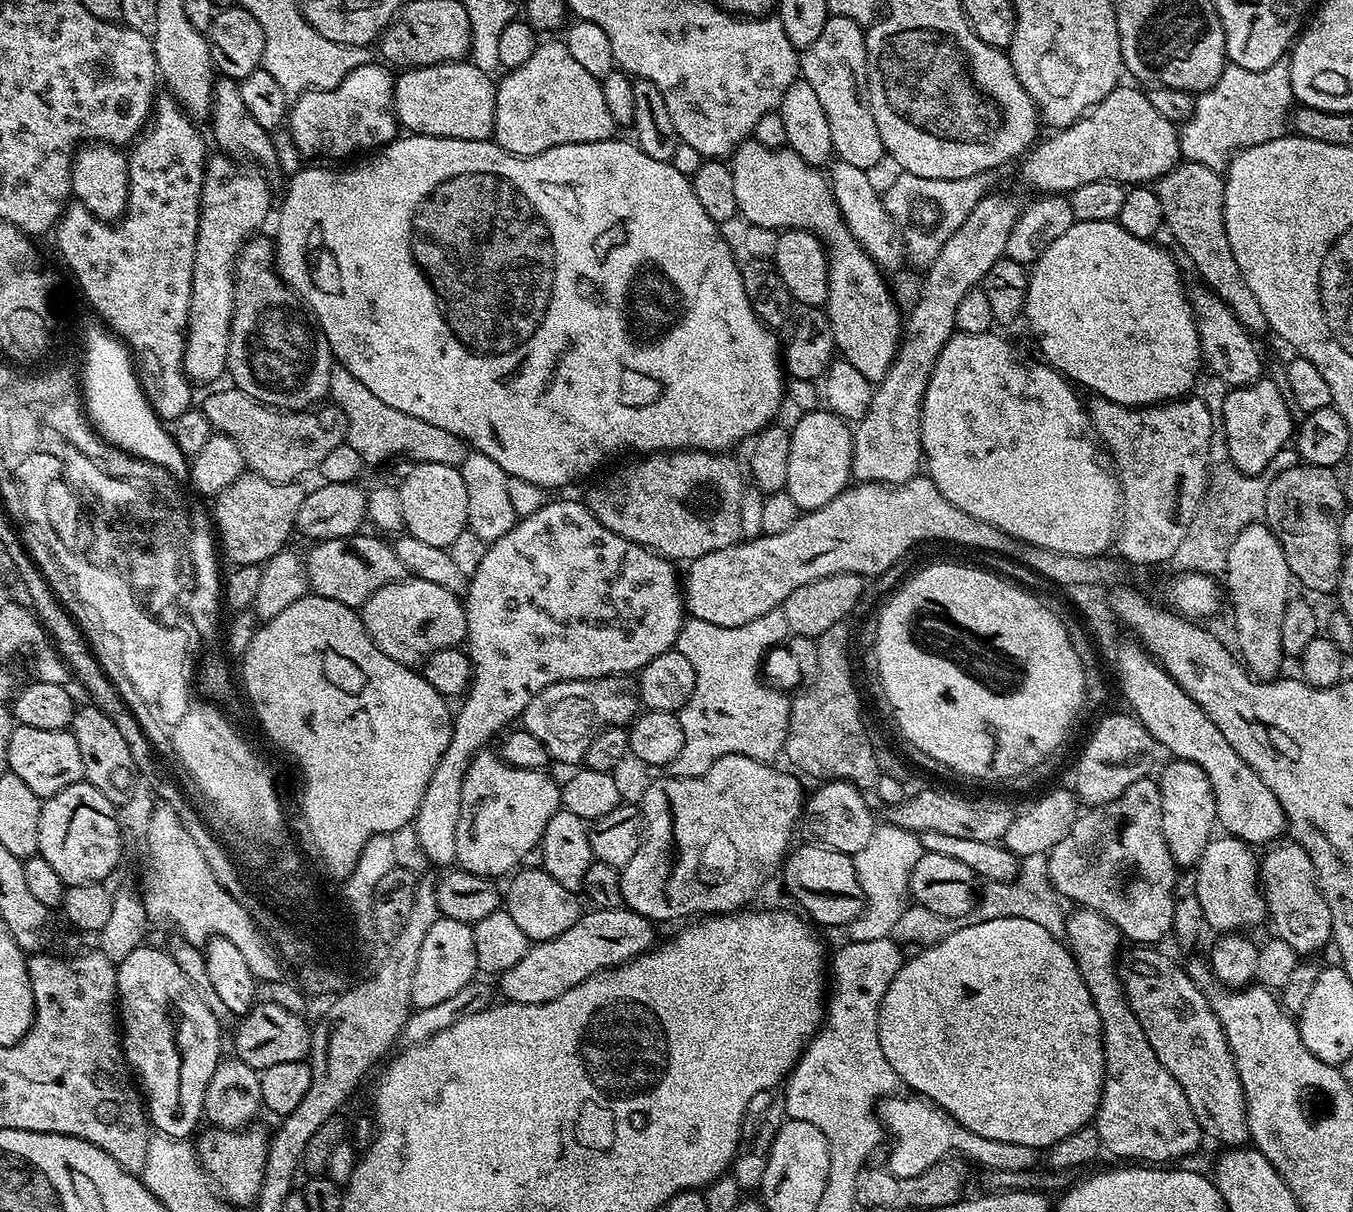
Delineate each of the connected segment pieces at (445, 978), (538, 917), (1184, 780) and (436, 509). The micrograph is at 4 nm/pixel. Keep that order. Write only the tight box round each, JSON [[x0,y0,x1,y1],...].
[[412,920,477,1008],[502,867,582,942],[1158,759,1218,869],[398,464,468,549]]

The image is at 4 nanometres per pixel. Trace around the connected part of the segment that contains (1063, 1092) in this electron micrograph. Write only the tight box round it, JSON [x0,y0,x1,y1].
[878,918,1104,1150]

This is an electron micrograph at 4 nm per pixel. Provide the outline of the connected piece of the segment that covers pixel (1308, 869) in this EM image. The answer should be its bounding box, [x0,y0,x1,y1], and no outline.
[1258,838,1332,957]

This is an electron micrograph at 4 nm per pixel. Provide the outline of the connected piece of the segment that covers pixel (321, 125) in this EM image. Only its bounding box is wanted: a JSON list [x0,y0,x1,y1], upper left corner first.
[286,62,398,162]

